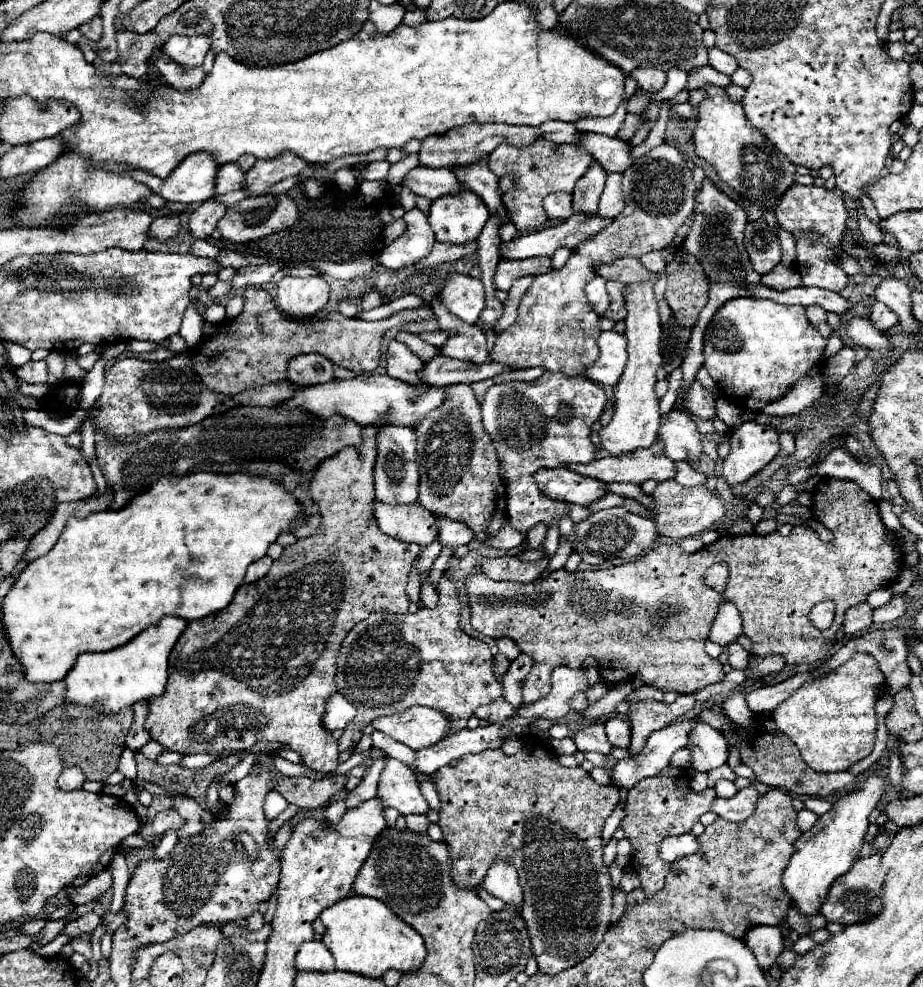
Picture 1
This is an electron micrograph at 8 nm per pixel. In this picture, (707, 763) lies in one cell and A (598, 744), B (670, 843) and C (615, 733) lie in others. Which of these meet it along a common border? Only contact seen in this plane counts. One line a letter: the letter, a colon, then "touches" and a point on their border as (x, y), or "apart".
A: apart
B: apart
C: apart

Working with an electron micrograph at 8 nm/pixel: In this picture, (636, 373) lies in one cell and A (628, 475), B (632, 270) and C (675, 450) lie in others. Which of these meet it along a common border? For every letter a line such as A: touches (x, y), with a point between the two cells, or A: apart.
A: touches (634, 451)
B: touches (641, 281)
C: touches (658, 429)

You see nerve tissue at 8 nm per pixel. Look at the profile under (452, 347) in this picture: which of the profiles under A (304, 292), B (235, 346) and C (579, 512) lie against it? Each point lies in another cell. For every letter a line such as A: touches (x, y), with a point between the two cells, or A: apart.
A: apart
B: touches (432, 309)
C: apart

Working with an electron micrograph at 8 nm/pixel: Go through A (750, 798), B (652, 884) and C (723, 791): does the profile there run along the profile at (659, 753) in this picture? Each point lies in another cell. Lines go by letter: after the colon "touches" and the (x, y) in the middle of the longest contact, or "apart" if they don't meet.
A: apart
B: touches (648, 776)
C: apart

